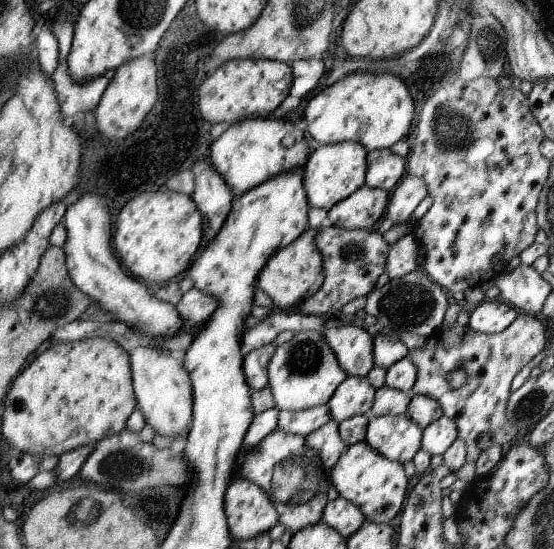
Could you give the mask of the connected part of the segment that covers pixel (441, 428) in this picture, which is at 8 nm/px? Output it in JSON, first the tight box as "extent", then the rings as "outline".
{"extent":[421,414,458,456],"outline":[[[444,414],[423,431],[421,448],[431,455],[443,456],[458,437],[456,424]]]}

